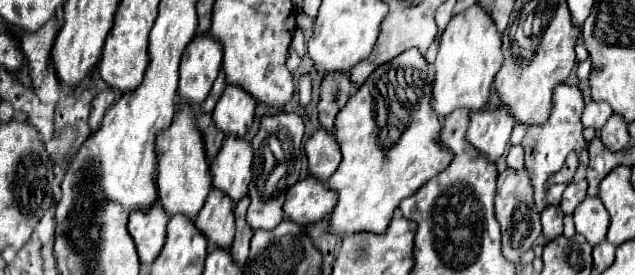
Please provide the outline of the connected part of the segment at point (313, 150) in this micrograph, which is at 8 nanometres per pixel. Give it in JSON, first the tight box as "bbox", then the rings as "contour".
{"bbox":[304,126,342,182],"contour":[[[322,126],[306,140],[304,152],[306,152],[306,158],[310,160],[308,164],[310,174],[320,178],[322,182],[326,182],[336,172],[338,164],[342,162],[340,146],[334,134],[324,130]]]}

